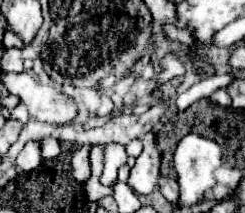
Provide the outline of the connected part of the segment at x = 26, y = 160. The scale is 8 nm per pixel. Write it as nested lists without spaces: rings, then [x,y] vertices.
[[[27,141],[23,151],[17,157],[17,167],[26,173],[37,171],[41,167],[41,141]]]

